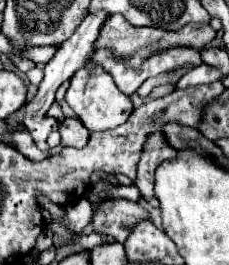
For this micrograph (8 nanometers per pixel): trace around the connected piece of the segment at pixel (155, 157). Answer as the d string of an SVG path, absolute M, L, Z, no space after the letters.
M158 131L156 135L152 135L152 139L148 139L148 143L144 147L144 155L138 163L136 187L140 189L142 197L156 209L160 207L160 203L156 201L156 195L154 195L154 171L158 169L160 163L172 161L174 157L176 157L176 151L172 151L172 147L168 147L168 143L164 143L164 137Z

